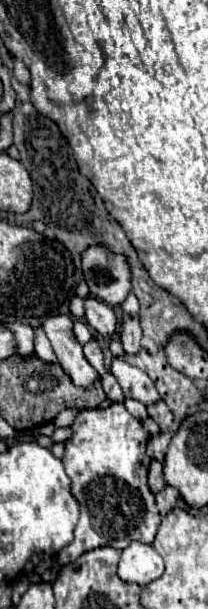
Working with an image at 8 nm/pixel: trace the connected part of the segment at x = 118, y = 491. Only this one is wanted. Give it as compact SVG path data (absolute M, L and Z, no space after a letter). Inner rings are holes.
M111 403L107 409L85 409L79 411L73 425L73 433L65 441L65 453L63 453L63 465L67 471L67 477L71 479L71 493L75 501L79 503L79 523L75 525L75 539L65 545L53 559L59 565L67 565L75 561L85 551L91 551L95 547L111 545L115 549L125 549L131 541L141 541L151 545L157 529L163 521L163 517L175 509L179 503L179 495L173 487L165 487L165 495L153 495L147 487L147 469L149 469L149 457L145 453L149 435L141 427L141 423L129 415L123 403Z

